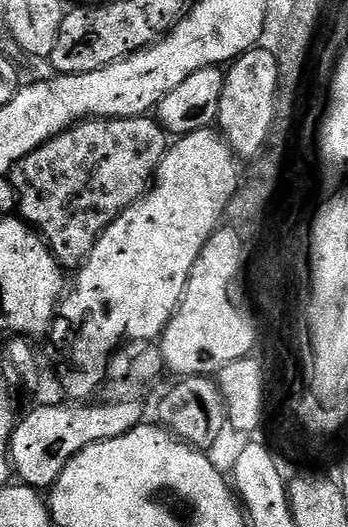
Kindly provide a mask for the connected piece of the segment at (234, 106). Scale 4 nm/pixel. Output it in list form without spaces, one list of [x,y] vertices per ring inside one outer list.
[[[263,47],[242,53],[225,70],[226,82],[220,95],[217,128],[239,158],[253,159],[270,134],[274,109],[278,106],[278,58]]]

